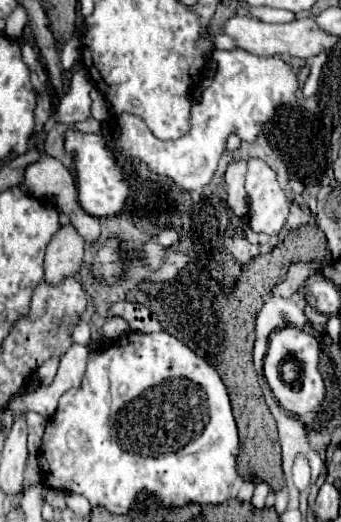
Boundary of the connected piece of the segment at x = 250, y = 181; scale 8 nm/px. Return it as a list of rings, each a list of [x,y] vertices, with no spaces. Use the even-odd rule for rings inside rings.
[[[251,158],[245,174],[245,190],[249,196],[249,224],[255,232],[269,236],[279,234],[289,208],[275,172],[259,158]]]

